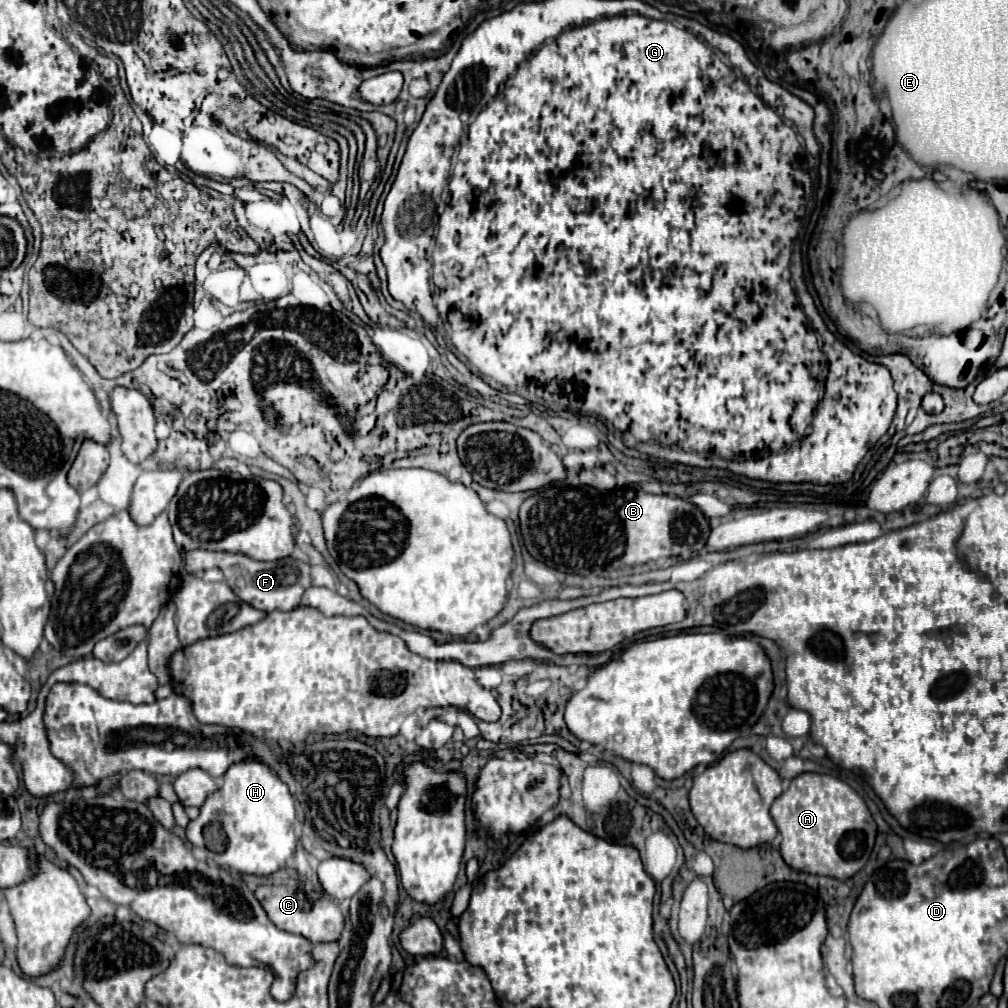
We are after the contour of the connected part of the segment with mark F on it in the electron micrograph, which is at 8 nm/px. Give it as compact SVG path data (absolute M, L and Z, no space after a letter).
M194 549L184 553L184 565L188 573L204 571L206 565L218 565L224 571L224 577L232 591L246 601L248 605L260 609L260 611L290 611L300 605L300 599L304 591L310 587L310 565L302 563L298 559L278 559L278 561L256 561L242 553L226 553L226 551L206 551L206 549Z

